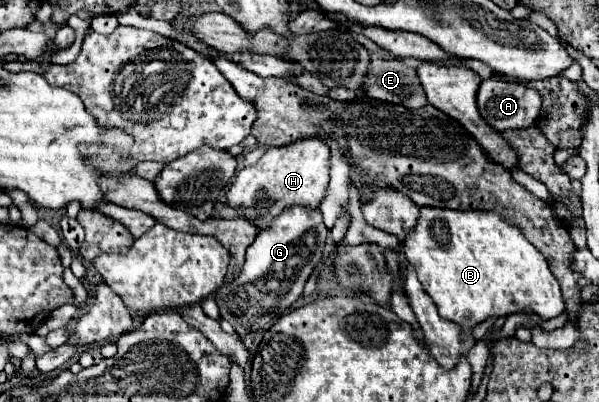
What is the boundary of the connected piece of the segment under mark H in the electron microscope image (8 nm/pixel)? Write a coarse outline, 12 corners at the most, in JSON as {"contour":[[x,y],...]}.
{"contour":[[269,147],[241,169],[227,205],[257,231],[293,205],[317,209],[329,147]]}

